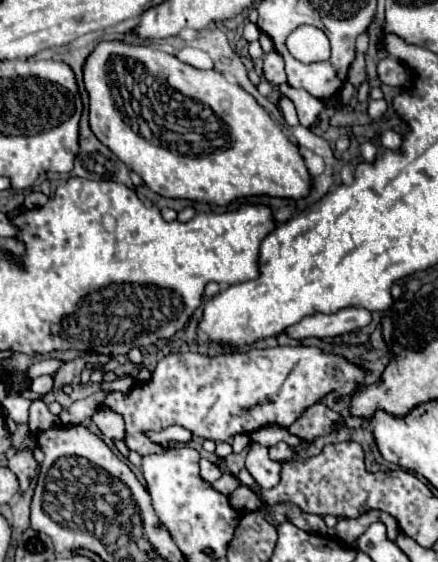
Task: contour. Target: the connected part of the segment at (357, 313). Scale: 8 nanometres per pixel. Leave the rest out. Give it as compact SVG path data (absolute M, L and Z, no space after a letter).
M345 308L337 314L313 314L289 326L285 334L295 340L303 338L333 338L345 332L363 328L371 322L371 312L365 308Z

